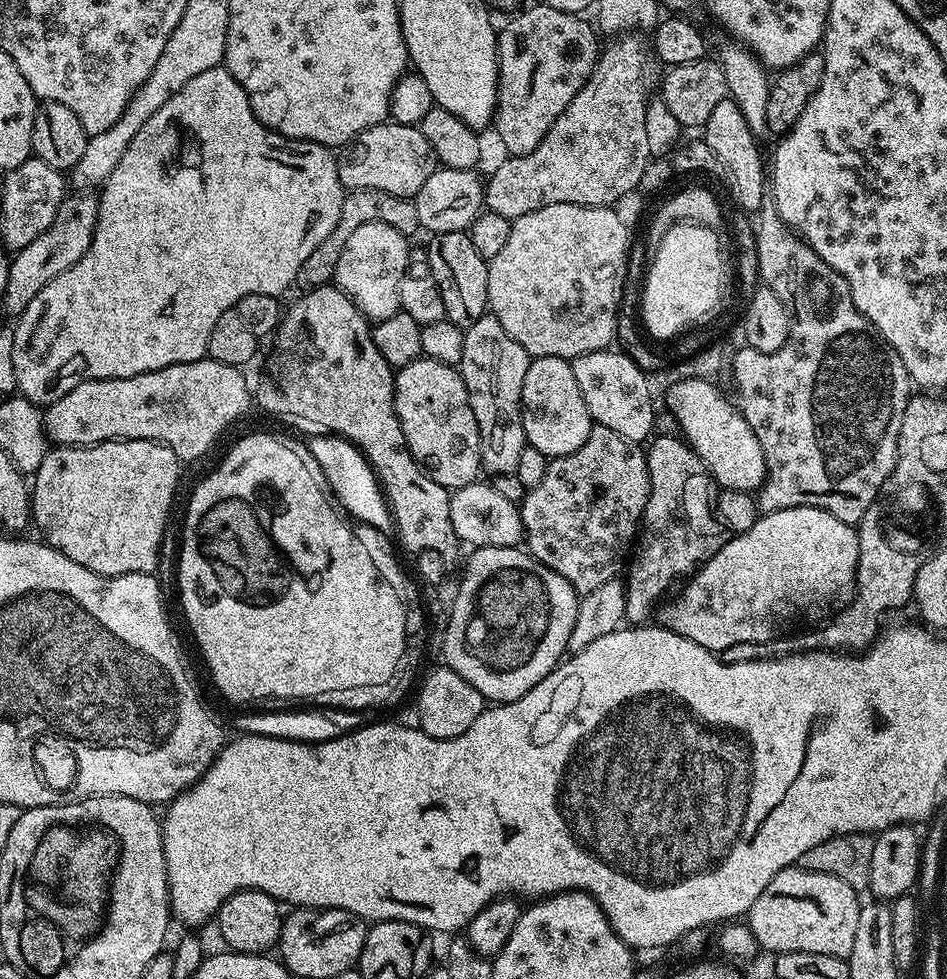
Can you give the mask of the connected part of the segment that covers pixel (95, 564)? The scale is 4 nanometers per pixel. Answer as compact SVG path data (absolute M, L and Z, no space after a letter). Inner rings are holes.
M103 440L101 444L89 444L87 446L56 446L42 458L42 466L34 473L34 479L30 484L30 499L32 502L33 525L40 527L39 535L43 543L48 544L54 550L66 554L70 562L78 562L78 566L86 566L99 576L121 576L122 574L138 574L139 572L155 573L156 563L160 560L160 543L164 540L164 527L168 524L168 511L172 508L172 499L176 496L176 487L180 484L180 468L182 461L164 444L155 444L152 440Z

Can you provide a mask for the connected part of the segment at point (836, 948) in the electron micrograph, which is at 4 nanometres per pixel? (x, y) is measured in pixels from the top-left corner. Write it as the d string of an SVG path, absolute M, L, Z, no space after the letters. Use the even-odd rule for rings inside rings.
M798 866L783 868L774 874L774 878L770 878L770 886L758 894L754 906L750 906L746 913L746 923L757 945L771 954L810 950L810 954L834 954L847 958L850 950L854 950L854 934L858 934L858 914L862 900L856 896L859 896L857 889L846 886L842 878L834 878L830 874L814 874Z

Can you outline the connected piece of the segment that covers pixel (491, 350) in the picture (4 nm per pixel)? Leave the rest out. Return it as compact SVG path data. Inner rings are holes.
M486 314L465 331L458 371L470 398L470 410L474 410L474 418L478 422L480 467L485 473L489 472L489 477L513 475L527 445L520 399L529 363L528 352L522 350L506 330L502 330L502 322L498 322L498 318Z

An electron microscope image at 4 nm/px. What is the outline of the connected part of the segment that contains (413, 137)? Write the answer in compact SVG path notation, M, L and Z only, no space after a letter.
M412 122L373 124L343 152L338 163L340 180L345 189L382 190L386 194L409 198L415 198L418 190L426 186L426 178L430 178L438 164L430 142L426 142L426 134L422 134L422 130Z

